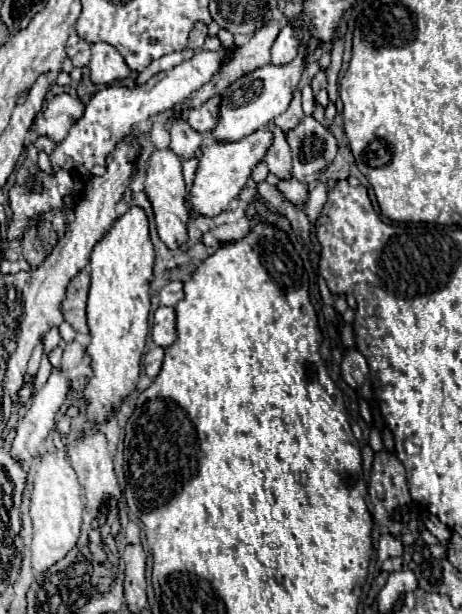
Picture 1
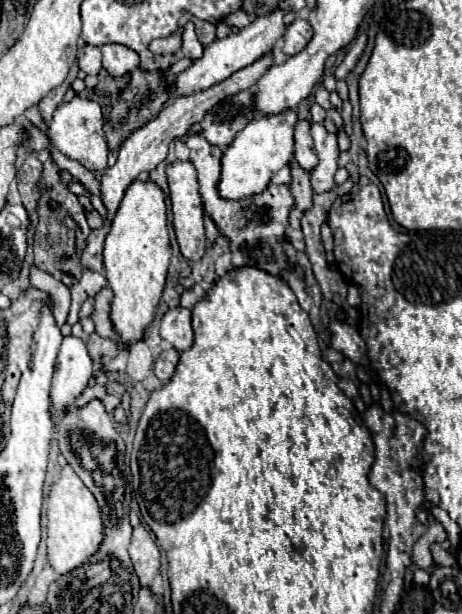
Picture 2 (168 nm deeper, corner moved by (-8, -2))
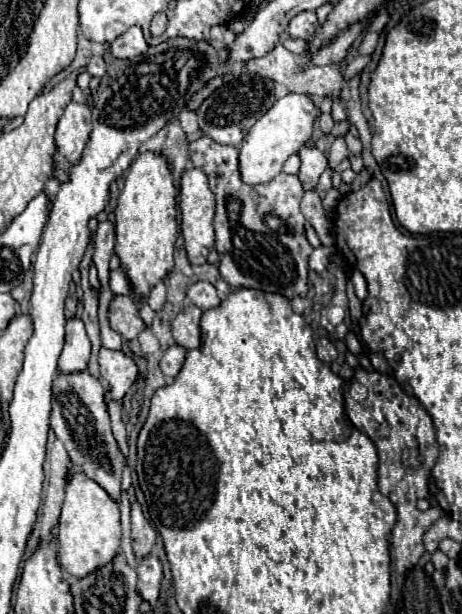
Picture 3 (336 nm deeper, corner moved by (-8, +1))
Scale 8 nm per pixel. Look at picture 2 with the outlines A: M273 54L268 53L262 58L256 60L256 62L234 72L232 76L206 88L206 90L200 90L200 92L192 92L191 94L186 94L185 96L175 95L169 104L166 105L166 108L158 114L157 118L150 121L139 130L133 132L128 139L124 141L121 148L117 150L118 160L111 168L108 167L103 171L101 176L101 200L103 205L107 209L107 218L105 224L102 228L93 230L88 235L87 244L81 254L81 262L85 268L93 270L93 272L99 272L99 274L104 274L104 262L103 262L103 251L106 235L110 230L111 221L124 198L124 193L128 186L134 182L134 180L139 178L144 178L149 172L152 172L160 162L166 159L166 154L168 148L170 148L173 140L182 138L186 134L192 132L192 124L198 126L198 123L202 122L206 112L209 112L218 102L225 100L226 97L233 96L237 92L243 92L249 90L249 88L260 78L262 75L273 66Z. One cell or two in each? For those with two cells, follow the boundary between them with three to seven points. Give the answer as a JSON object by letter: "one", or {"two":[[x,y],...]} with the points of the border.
{"A":"one"}

